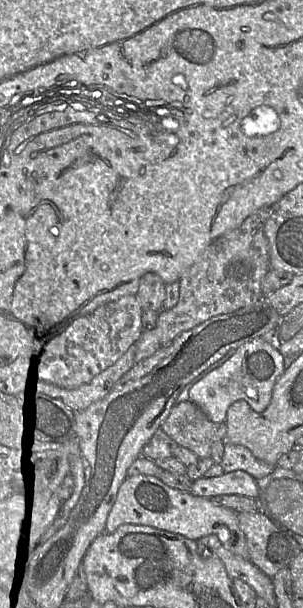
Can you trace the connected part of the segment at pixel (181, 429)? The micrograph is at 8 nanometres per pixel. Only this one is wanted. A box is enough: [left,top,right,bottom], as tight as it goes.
[162,400,226,458]

